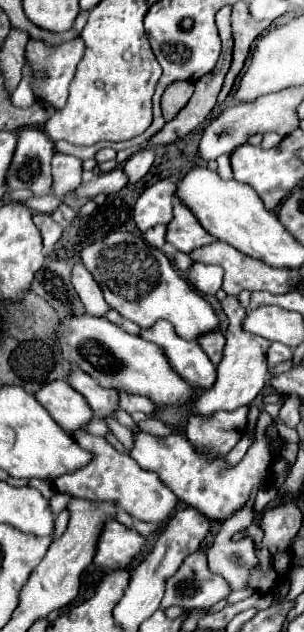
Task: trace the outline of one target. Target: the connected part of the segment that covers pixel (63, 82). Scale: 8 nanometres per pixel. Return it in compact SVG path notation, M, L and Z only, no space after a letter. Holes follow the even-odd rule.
M32 38L28 42L28 46L26 46L26 62L32 68L30 86L32 86L34 98L40 100L40 102L44 102L44 104L48 104L48 106L52 106L52 108L56 108L56 110L60 110L66 104L68 86L70 86L70 80L74 78L78 62L82 60L82 54L84 54L84 42L82 42L82 38L68 40L62 46L54 46L54 48L50 48L42 40L34 40ZM38 74L46 74L46 78L42 78L42 82L38 82Z

